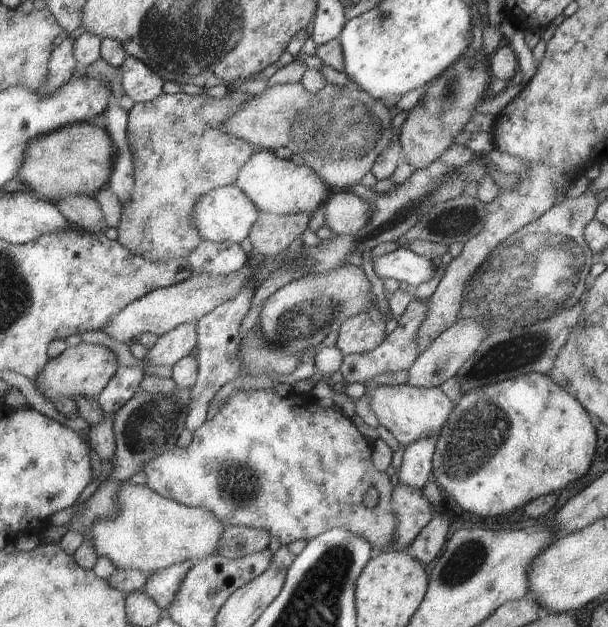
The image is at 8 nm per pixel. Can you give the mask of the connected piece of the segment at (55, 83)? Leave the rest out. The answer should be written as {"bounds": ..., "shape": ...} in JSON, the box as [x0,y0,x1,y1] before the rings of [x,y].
{"bounds":[38,34,77,97],"shape":[[[68,34],[62,44],[50,54],[48,80],[38,90],[40,96],[47,97],[54,94],[54,90],[58,90],[73,76],[77,62],[74,54],[74,39],[75,35]]]}

